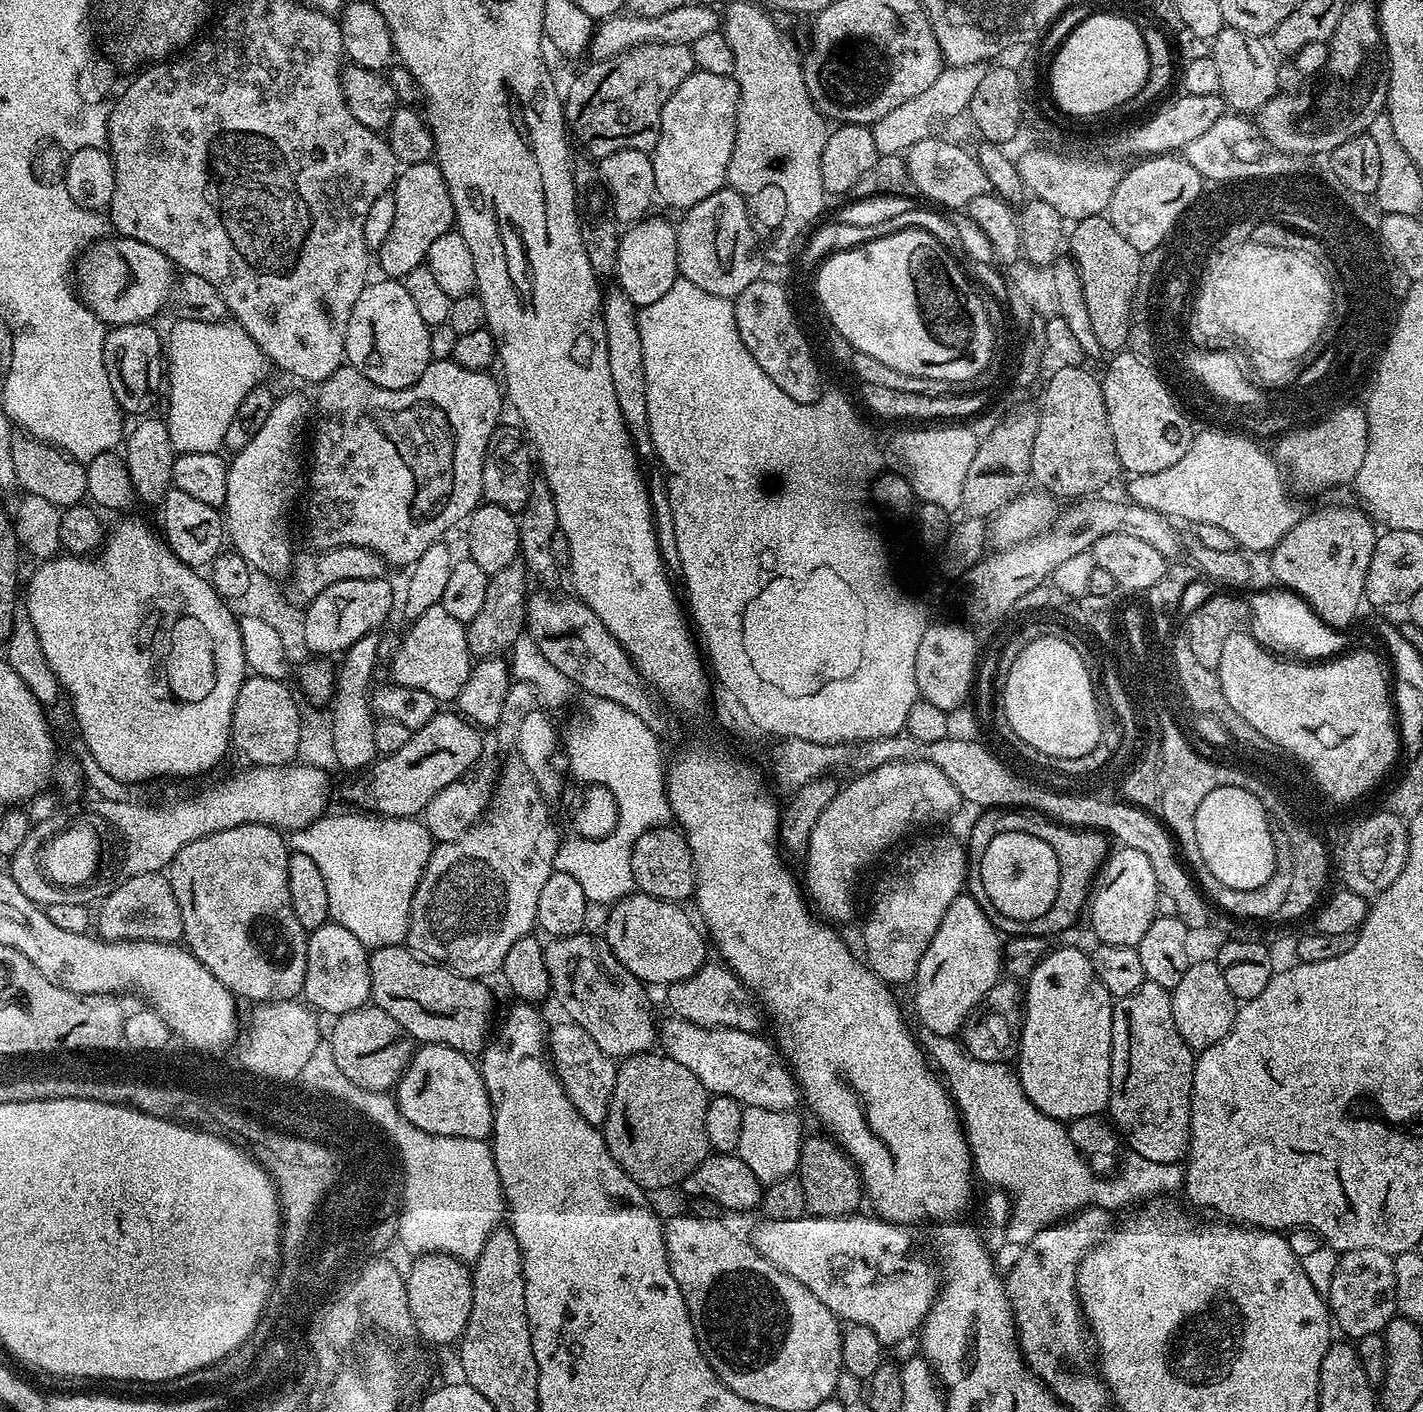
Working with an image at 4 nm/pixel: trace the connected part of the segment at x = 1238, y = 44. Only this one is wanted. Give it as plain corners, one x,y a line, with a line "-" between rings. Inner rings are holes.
1225,26
1210,43
1211,56
1218,62
1218,74
1222,74
1219,95
1233,113
1255,114
1278,95
1278,64
1272,61
1273,53
1261,37
1248,36
1242,30

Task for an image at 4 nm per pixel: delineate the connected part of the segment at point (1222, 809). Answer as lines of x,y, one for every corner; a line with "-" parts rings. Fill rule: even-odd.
1222,786
1211,790
1202,798
1198,806
1198,814
1194,814
1194,834
1198,838
1200,863
1208,869
1222,886
1230,886
1234,890
1258,890
1276,872
1278,861
1277,846
1273,840
1271,826
1268,824
1267,811
1263,809
1258,798
1237,786

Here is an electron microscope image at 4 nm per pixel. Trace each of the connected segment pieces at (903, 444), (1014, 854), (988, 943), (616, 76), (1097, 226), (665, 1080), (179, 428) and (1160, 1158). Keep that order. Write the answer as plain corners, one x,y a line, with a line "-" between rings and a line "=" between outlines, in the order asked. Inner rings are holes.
912,426
909,432
900,432
892,440
888,452
892,455
891,467
910,482
917,501
942,506
949,514
962,508
962,488
978,443
968,428
940,428
944,426
=
1003,832
983,845
980,856
980,884
988,895
987,903
1011,920
1042,918
1058,894
1058,858
1042,838
1021,832
=
961,894
954,902
950,902
950,910
946,910
946,914
942,914
942,926
938,926
938,934
934,934
934,938
930,938
930,946
926,946
926,954
922,954
922,962
918,962
918,970
916,971
916,979
914,987
916,987
916,1016
922,1023
928,1027
927,1031
934,1036
950,1036
955,1037
957,1033
963,1029
964,1023
977,1006
982,1002
982,998
986,998
988,991
998,983
1002,976
1002,936
992,925
991,915
986,911
985,905
975,900
969,894
=
643,44
589,65
573,78
563,101
564,119
575,143
577,140
592,158
614,154
614,150
651,153
660,137
662,106
696,68
691,47
=
1107,215
1091,216
1085,220
1075,221
1070,232
1070,244
1072,240
1072,252
1070,259
1076,264
1078,274
1082,278
1082,294
1086,294
1086,311
1090,313
1090,330
1094,330
1103,351
1108,354
1122,352
1126,348
1128,301
1132,294
1133,285
1138,281
1141,268
1141,253
1114,226
1108,221
=
649,1050
637,1056
625,1056
619,1061
616,1069
616,1081
610,1098
608,1113
602,1125
604,1141
610,1150
610,1158
634,1178
639,1188
672,1188
692,1175
703,1160
710,1155
706,1138
706,1106
710,1094
698,1082
682,1062
665,1056
663,1051
=
183,318
175,322
172,333
166,336
166,431
177,453
220,452
226,426
230,426
246,394
263,381
260,379
270,368
269,361
248,331
235,322
207,324
=
1145,980
1134,994
1126,994
1119,997
1112,1005
1112,1061
1110,1062
1110,1094
1108,1095
1107,1115
1112,1115
1111,1123
1115,1131
1122,1137
1123,1143
1129,1144
1131,1151
1142,1158
1150,1158
1150,1162
1162,1162
1163,1164
1179,1164
1187,1157
1188,1143
1190,1142
1190,1110
1192,1109
1192,1079
1194,1078
1194,1066
1196,1056
1194,1049
1186,1046
1182,1034
1178,1034
1178,1026
1174,1026
1174,1014
1172,1013
1171,991
1154,982

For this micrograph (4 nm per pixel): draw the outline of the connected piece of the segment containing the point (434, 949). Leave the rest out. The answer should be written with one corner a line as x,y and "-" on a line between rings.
513,681
508,688
506,694
506,702
502,702
502,718
499,727
504,729
504,750
508,756
504,760
504,765
500,768
500,777
494,780
494,795
490,801
490,807
483,817
473,824
470,830
466,830
458,838
454,838
445,844
437,843
433,847
430,858
424,867
422,878
418,882
418,886
414,890
414,898
410,906
410,918
408,919
408,938
407,947
411,948
417,956
432,961
433,964
442,964
446,968
451,968
453,972
457,972
460,976
471,976
473,978
488,978
491,972
499,973
503,966
503,959
509,953
510,948
517,940
524,936
529,936
535,929
538,899
548,878
555,871
555,861
557,850
562,840
552,840
552,836
548,836
548,822
544,820
544,804
540,804
540,796
536,796
536,788
532,788
532,772
528,772
528,766
531,759
522,757
520,752
520,722
512,722
512,720
524,720
528,716
532,716
532,712
536,712
544,706
540,696
529,683

